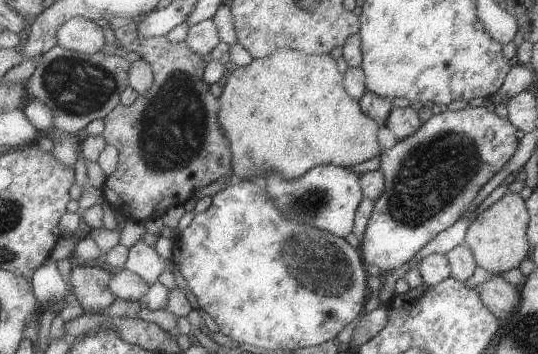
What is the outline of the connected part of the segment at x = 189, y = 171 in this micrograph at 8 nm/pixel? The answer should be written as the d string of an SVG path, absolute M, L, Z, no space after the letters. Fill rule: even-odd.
M109 17L109 20L117 45L125 47L126 52L138 52L150 62L155 73L153 86L143 96L139 96L134 105L126 107L121 103L103 119L105 127L102 132L106 141L119 151L118 166L107 177L102 190L104 199L113 209L144 223L162 217L168 208L184 205L198 189L233 171L233 151L230 138L219 120L221 100L210 93L210 83L205 79L208 64L202 59L202 54L194 51L185 40L170 41L166 36L137 37L138 24L129 18Z

